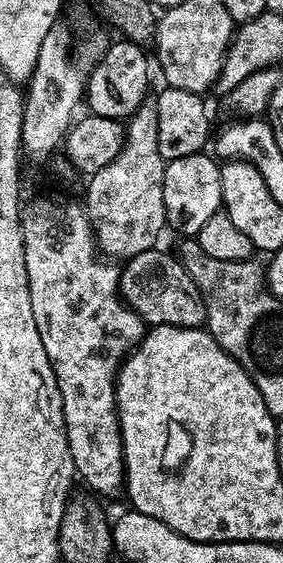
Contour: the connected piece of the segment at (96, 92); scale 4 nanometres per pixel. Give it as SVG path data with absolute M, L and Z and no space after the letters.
M120 37L117 43L109 42L103 48L100 60L96 63L96 68L89 70L86 75L86 107L91 114L98 117L110 117L121 121L127 120L137 109L143 105L149 98L148 95L148 59L150 63L150 55L148 55L143 46L139 43L131 43L130 40Z

